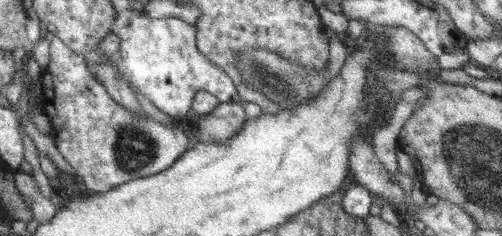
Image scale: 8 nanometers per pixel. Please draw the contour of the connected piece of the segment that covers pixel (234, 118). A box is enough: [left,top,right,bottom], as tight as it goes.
[198,102,248,141]

